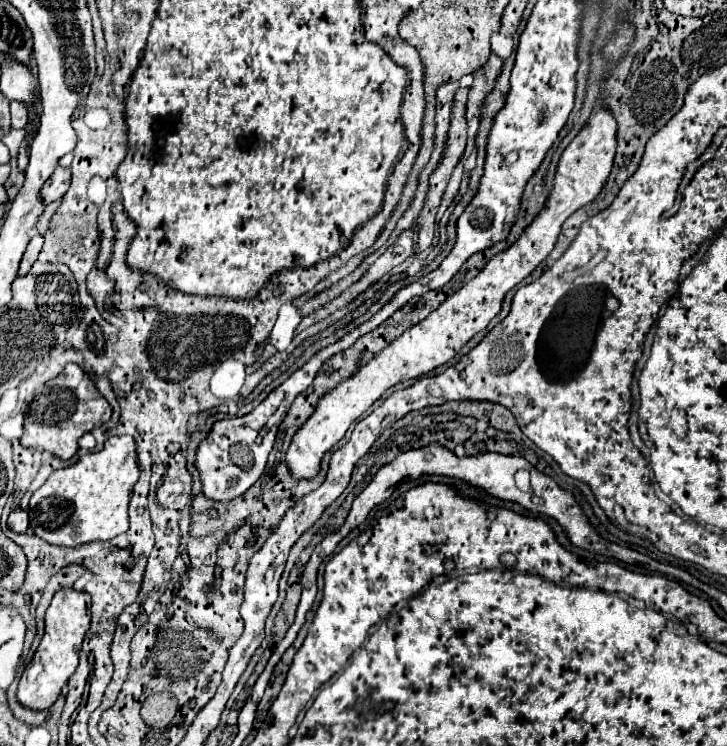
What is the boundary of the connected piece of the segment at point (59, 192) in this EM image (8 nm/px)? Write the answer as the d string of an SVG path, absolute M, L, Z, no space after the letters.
M58 166L56 172L48 178L48 182L44 182L44 186L42 186L42 198L44 198L46 204L50 204L54 200L60 200L66 194L66 190L70 186L70 174L72 174L70 168Z

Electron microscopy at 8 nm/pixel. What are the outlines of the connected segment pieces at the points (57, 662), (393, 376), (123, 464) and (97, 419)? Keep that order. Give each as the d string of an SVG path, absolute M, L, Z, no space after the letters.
M60 588L50 608L46 610L46 632L42 636L42 642L32 658L32 662L26 666L20 684L18 684L18 700L32 710L46 710L50 708L56 698L60 696L62 686L68 682L68 678L74 674L78 666L78 652L84 640L84 634L90 628L90 594L74 590L74 588Z
M596 108L588 126L584 126L580 134L572 140L572 144L564 150L558 162L554 190L550 192L550 198L542 208L542 212L524 230L524 234L508 250L496 254L476 278L466 282L426 320L406 330L398 340L394 340L388 348L378 352L366 366L362 366L352 378L338 384L332 392L328 392L320 400L316 412L294 434L292 444L286 452L288 468L294 478L314 478L320 470L322 456L336 442L342 440L350 424L356 418L360 418L378 398L382 398L384 392L388 392L398 382L418 378L420 374L428 374L438 366L450 362L474 334L484 330L488 322L500 314L500 306L506 292L518 286L526 276L530 276L532 270L552 252L564 220L600 194L612 170L614 152L616 152L616 122L606 110Z
M114 436L108 438L100 452L92 452L82 456L76 464L56 470L50 478L40 486L30 498L30 528L50 544L56 546L80 546L94 540L112 540L118 534L124 534L130 528L128 518L128 502L132 494L132 486L138 482L140 464L136 452L136 440L132 436Z
M66 364L62 374L50 380L50 384L52 386L46 392L40 392L30 402L20 442L28 448L46 450L62 460L68 460L78 452L78 440L82 434L110 420L112 406L78 364Z

